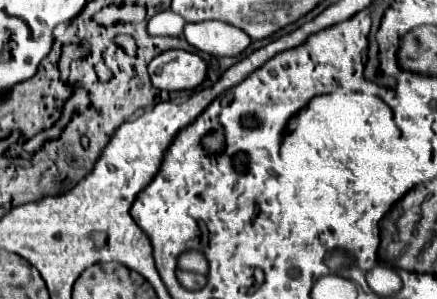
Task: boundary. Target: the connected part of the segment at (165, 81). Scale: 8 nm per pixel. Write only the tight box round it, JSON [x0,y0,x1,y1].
[148,49,206,91]

